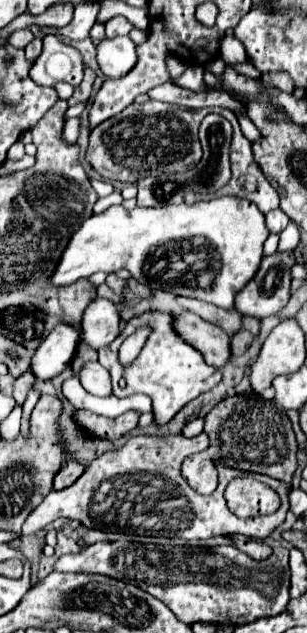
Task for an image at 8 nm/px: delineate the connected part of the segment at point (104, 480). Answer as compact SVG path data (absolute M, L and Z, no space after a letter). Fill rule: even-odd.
M201 433L197 437L183 437L179 435L167 435L167 437L159 437L159 435L133 435L127 439L127 443L117 449L117 451L107 451L103 455L99 455L97 459L93 459L87 467L87 471L67 489L63 491L51 491L43 503L27 517L27 521L23 523L23 535L31 535L33 531L43 529L45 525L49 525L51 521L67 515L67 513L79 513L79 521L89 527L89 529L101 529L101 531L113 531L113 533L127 533L127 535L149 535L149 537L171 537L171 539L209 539L209 537L227 537L227 535L245 535L245 537L265 537L265 533L271 533L273 529L277 529L281 525L281 521L285 519L285 513L289 511L289 499L287 499L287 489L289 485L285 485L283 481L271 479L267 475L259 475L259 473L245 473L241 469L231 469L227 465L219 465L219 461L213 461L219 473L219 487L215 489L213 495L199 495L195 489L191 489L183 479L181 479L181 471L179 471L179 463L183 463L185 455L193 455L195 451L205 451L209 447L209 437L207 433ZM231 477L253 477L261 483L267 483L279 497L281 497L281 507L271 513L271 515L261 515L261 517L253 517L253 519L239 519L237 515L233 515L227 507L227 501L223 497L223 491L227 487L227 483L231 481Z

